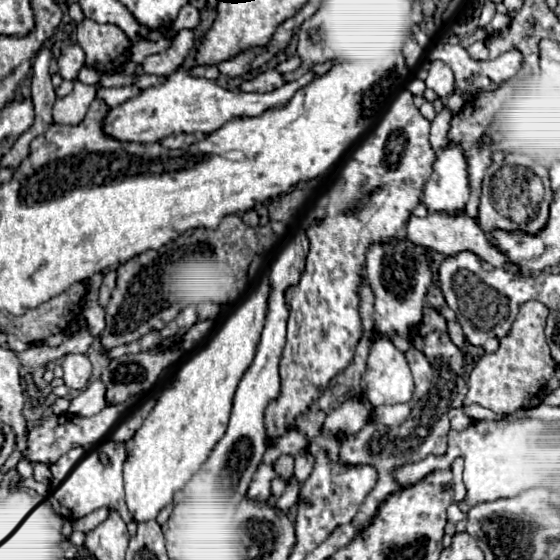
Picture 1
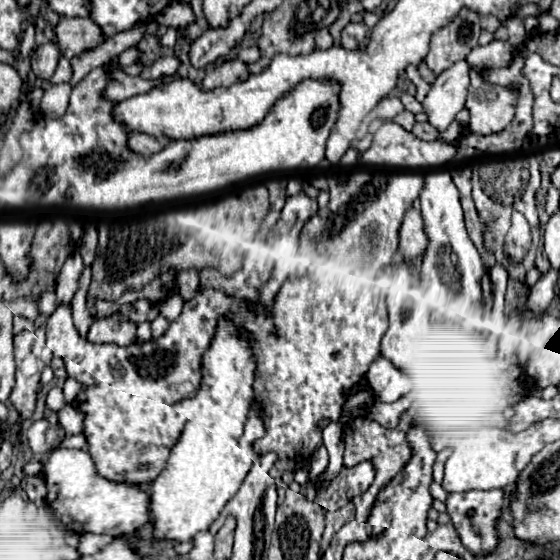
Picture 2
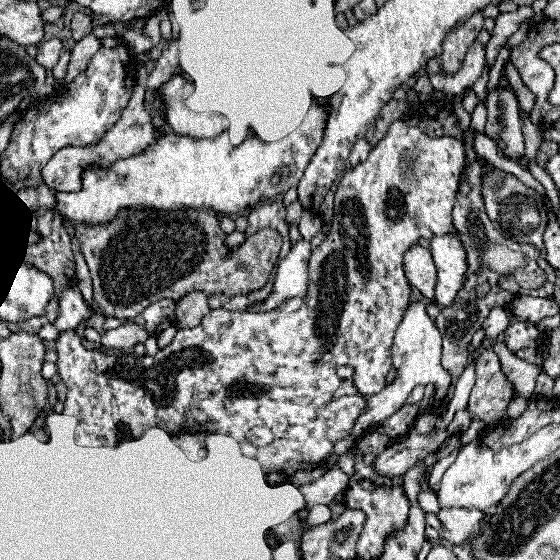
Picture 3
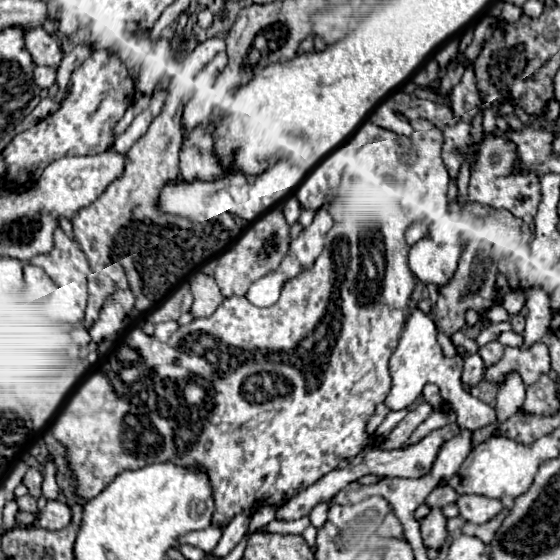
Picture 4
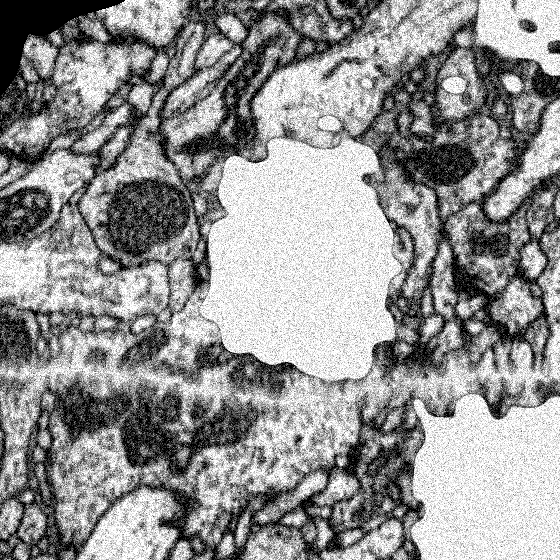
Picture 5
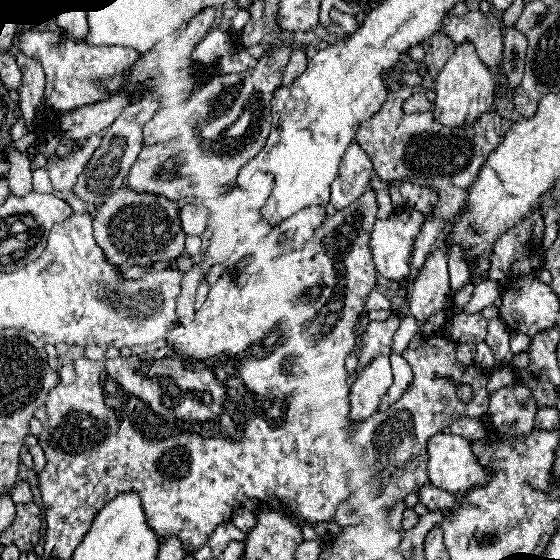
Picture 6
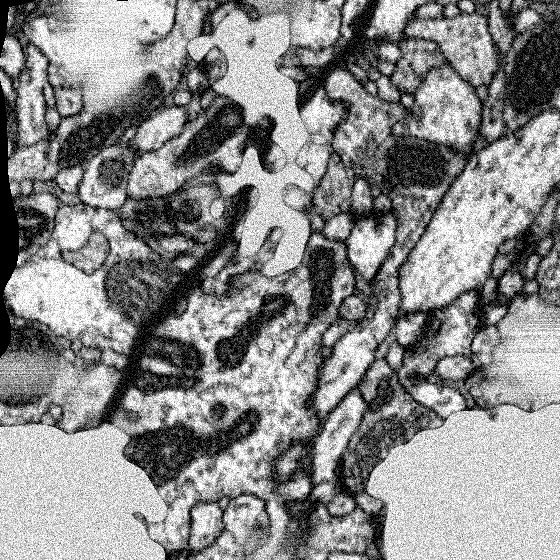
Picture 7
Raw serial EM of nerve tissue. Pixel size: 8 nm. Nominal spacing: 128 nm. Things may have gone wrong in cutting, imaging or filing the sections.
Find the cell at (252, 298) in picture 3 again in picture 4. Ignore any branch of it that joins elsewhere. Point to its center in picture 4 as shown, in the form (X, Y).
(240, 268)

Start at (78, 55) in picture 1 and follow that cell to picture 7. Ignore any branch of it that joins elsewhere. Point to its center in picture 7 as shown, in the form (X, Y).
(7, 52)

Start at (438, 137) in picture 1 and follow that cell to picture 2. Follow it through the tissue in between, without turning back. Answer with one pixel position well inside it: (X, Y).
(452, 134)

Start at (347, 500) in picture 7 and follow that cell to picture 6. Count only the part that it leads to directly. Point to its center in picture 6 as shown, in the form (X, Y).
(354, 512)

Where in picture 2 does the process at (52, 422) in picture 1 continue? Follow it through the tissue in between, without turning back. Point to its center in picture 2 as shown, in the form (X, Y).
(69, 417)

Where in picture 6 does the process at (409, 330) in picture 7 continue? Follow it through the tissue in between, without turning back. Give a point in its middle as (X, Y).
(431, 291)

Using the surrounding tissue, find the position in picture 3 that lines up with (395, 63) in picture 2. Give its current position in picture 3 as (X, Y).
(415, 44)

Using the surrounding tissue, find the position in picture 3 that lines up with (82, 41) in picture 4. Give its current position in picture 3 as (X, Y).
(76, 21)

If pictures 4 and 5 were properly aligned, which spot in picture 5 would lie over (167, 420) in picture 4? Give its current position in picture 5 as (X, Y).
(162, 427)

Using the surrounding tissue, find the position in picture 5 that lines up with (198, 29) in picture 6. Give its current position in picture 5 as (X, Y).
(201, 27)

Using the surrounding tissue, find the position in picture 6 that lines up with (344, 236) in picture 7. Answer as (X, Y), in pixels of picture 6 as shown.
(357, 228)

